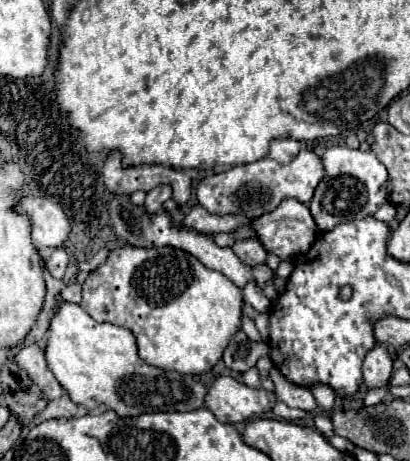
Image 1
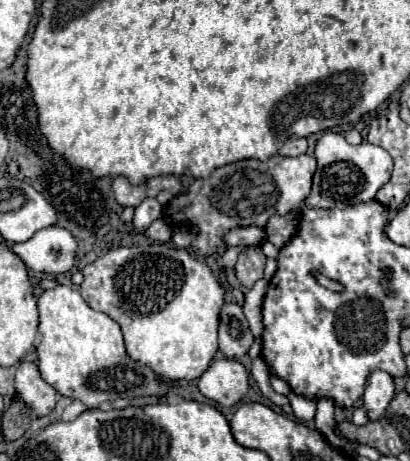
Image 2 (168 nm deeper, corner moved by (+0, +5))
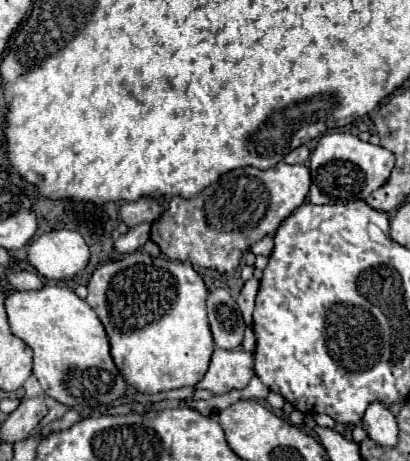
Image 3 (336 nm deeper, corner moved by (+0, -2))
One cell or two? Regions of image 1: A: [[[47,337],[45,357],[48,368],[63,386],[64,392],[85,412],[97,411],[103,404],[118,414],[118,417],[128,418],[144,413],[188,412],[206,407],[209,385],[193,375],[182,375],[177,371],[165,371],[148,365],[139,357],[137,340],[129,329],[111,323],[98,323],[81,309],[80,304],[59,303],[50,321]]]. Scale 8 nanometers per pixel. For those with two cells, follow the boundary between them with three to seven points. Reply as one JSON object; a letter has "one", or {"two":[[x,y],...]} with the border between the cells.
{"A":"one"}

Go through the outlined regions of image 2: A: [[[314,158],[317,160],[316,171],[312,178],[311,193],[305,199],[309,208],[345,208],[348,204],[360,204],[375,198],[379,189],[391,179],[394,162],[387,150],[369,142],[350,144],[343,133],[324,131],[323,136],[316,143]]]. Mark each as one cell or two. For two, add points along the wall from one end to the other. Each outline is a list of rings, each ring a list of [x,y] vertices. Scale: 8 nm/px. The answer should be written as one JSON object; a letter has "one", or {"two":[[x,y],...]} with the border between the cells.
{"A":"one"}

